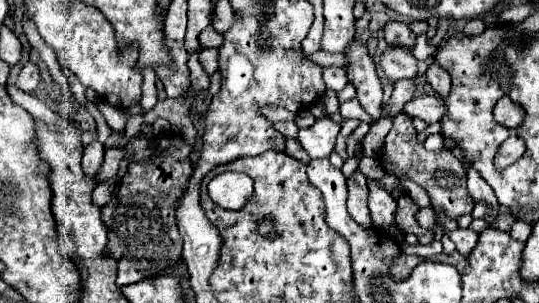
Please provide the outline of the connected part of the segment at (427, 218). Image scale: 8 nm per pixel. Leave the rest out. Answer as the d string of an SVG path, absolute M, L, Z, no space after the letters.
M432 207L420 209L418 215L416 215L416 219L418 219L418 223L420 223L422 229L428 229L428 231L432 231L432 233L438 231L438 229L442 229L442 227L438 225L438 219L436 219L436 213L434 213Z

